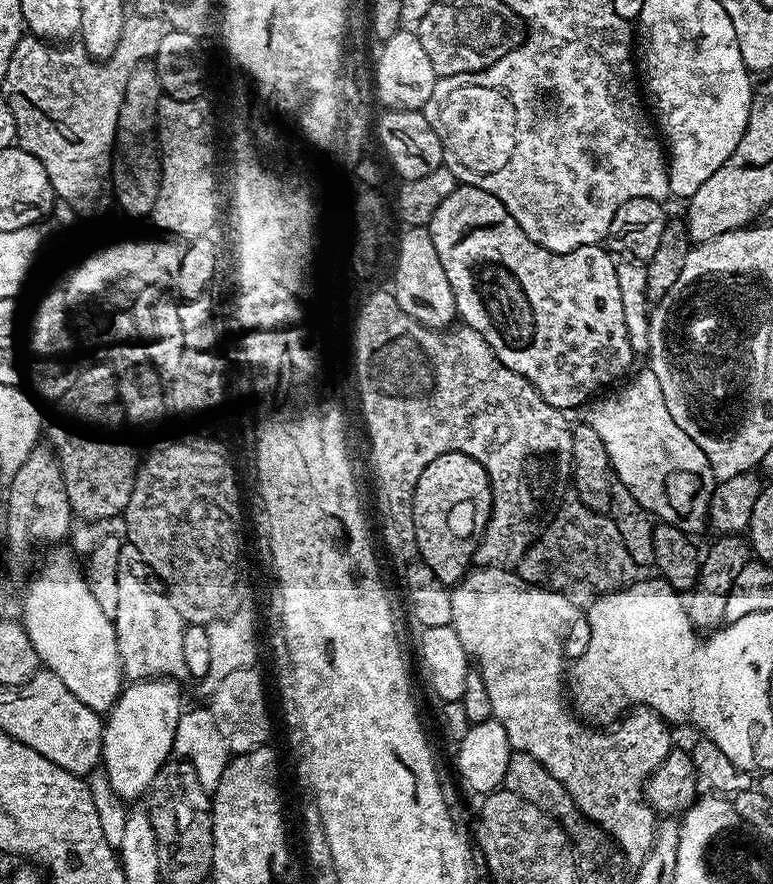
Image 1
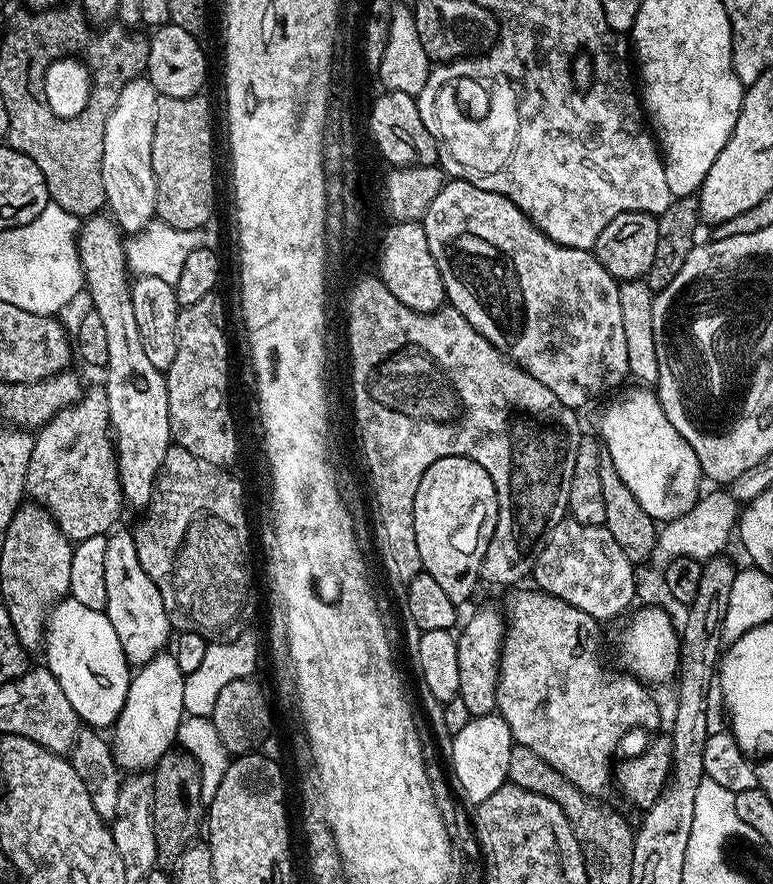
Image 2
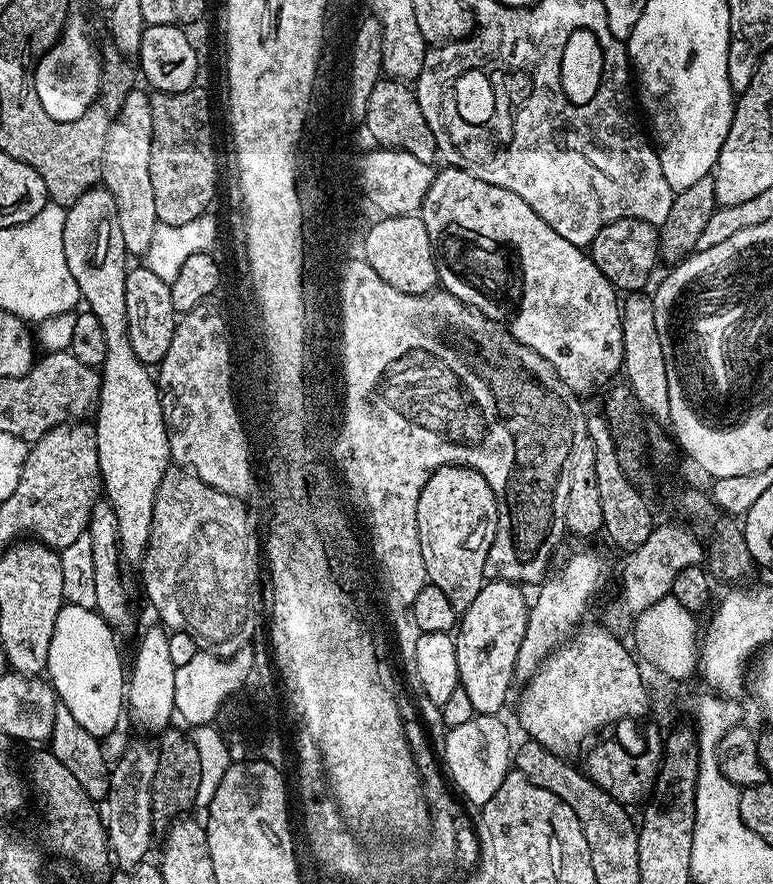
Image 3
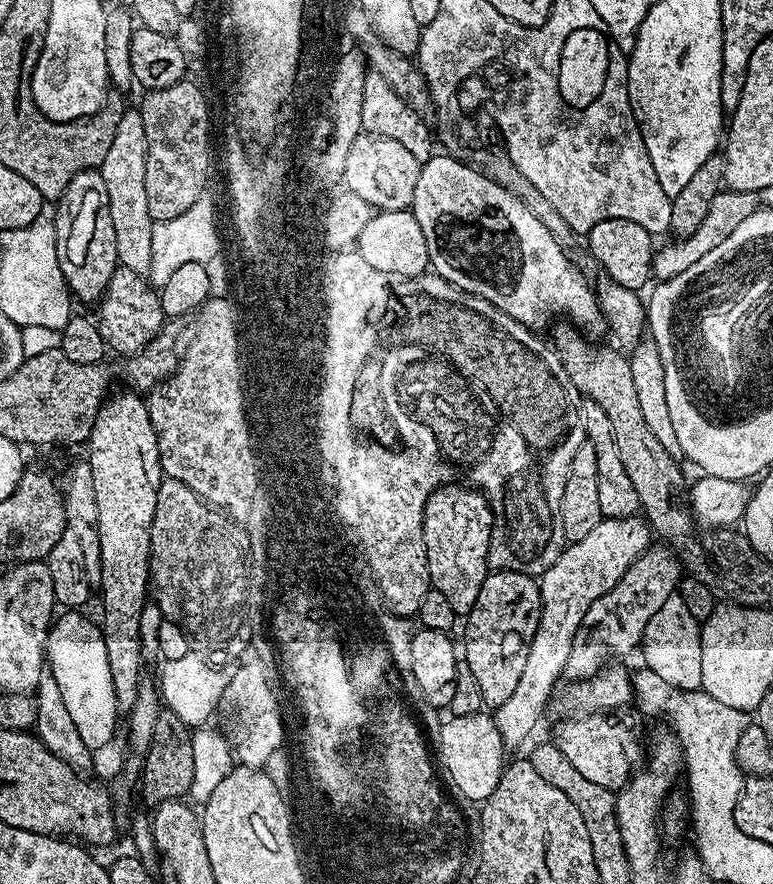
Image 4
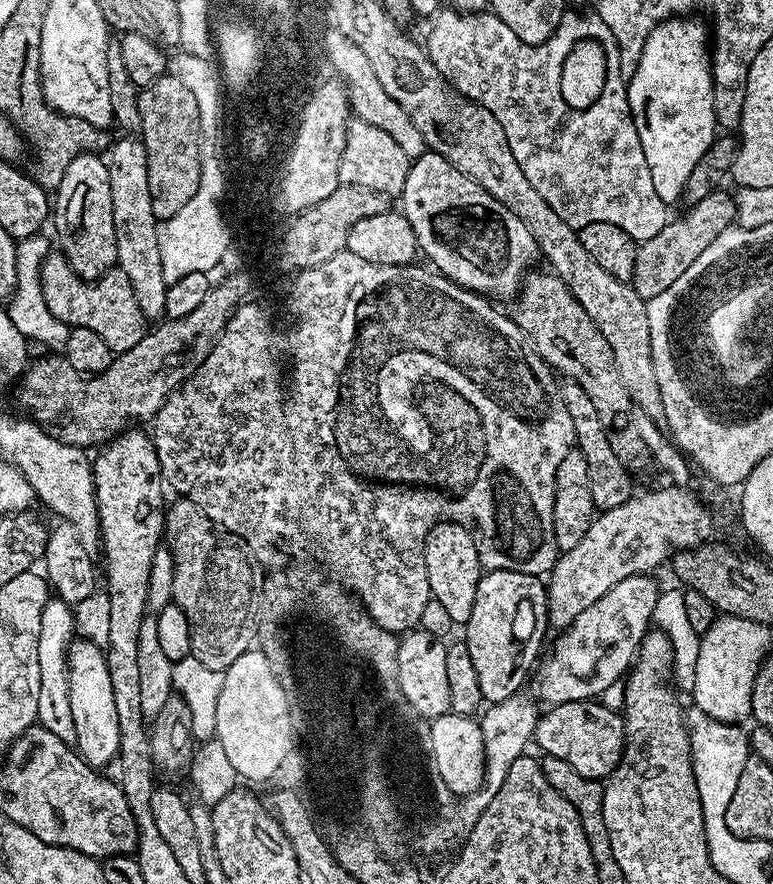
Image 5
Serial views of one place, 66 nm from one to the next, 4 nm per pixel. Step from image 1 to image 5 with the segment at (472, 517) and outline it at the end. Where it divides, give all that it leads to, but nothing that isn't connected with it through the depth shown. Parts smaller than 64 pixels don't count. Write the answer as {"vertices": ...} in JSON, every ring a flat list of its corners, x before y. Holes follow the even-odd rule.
{"vertices":[[441,522,431,528,424,543,426,578,431,599,442,604,456,626,467,625,470,610,474,608,474,594,482,575,480,548,475,540,477,537,464,528,467,527,460,522]]}

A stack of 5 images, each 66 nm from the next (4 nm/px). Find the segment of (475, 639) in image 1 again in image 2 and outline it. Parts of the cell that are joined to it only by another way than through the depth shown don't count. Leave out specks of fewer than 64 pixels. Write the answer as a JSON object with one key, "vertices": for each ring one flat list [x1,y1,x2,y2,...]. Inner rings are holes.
{"vertices":[[531,590,532,592,520,592,516,597,513,598,512,601,508,604,508,612,506,608,506,631,504,634,504,645,502,646,502,650,500,651,500,673,498,674,498,682,496,683,496,712,499,713,499,716,502,717,507,726,510,728,510,734,512,735,513,741,516,744,521,744,522,746,526,746,526,750,534,750,534,754,538,754,538,758,545,759,546,762,550,762,550,766,554,766,554,770,558,770,558,774,566,774,566,778,570,778,570,782,574,782,574,786,578,786,582,791,586,793,587,796,593,798,600,798,600,795,603,794,604,791,607,790,608,787,613,787,614,784,614,760,612,764,612,755,616,752,616,747,620,744,620,739,623,738,624,735,627,734,631,728,656,728,660,724,660,704,655,700,654,697,651,696,650,693,647,692,645,685,641,683,641,681,637,680,635,675,627,674,628,676,607,676,604,673,604,668,600,665,600,656,596,653,596,640,592,636,588,636,591,634,595,628,598,628,598,622,593,618,593,616,588,616,582,610,578,610,574,606,570,606,564,600,557,600,555,596,549,596,539,590]]}

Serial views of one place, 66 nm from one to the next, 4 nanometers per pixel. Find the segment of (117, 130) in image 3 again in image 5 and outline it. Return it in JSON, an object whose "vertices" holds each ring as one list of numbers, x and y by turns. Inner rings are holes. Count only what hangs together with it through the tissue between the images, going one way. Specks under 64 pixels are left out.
{"vertices":[[139,138,118,139,107,149,106,163,110,174,110,198,114,202,114,234,116,235,116,264,130,280,134,290,134,298,138,298,138,306,145,318,164,316,164,292,166,285,162,274,162,254,158,250,158,223,154,214,154,206,150,206,150,182,148,181,148,159,144,149,144,141]]}

